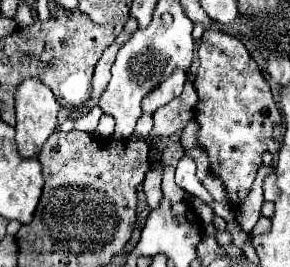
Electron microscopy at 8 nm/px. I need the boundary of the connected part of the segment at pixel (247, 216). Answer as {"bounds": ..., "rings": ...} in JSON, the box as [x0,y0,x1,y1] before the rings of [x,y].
{"bounds":[236,167,274,233],"rings":[[[260,167],[258,175],[256,175],[256,181],[252,185],[252,191],[244,199],[244,203],[236,209],[236,221],[240,223],[240,227],[242,227],[244,233],[250,233],[252,227],[256,225],[258,217],[260,217],[260,209],[262,209],[262,203],[264,203],[262,183],[264,183],[264,177],[268,173],[272,173],[272,171],[274,171],[274,167]]]}

